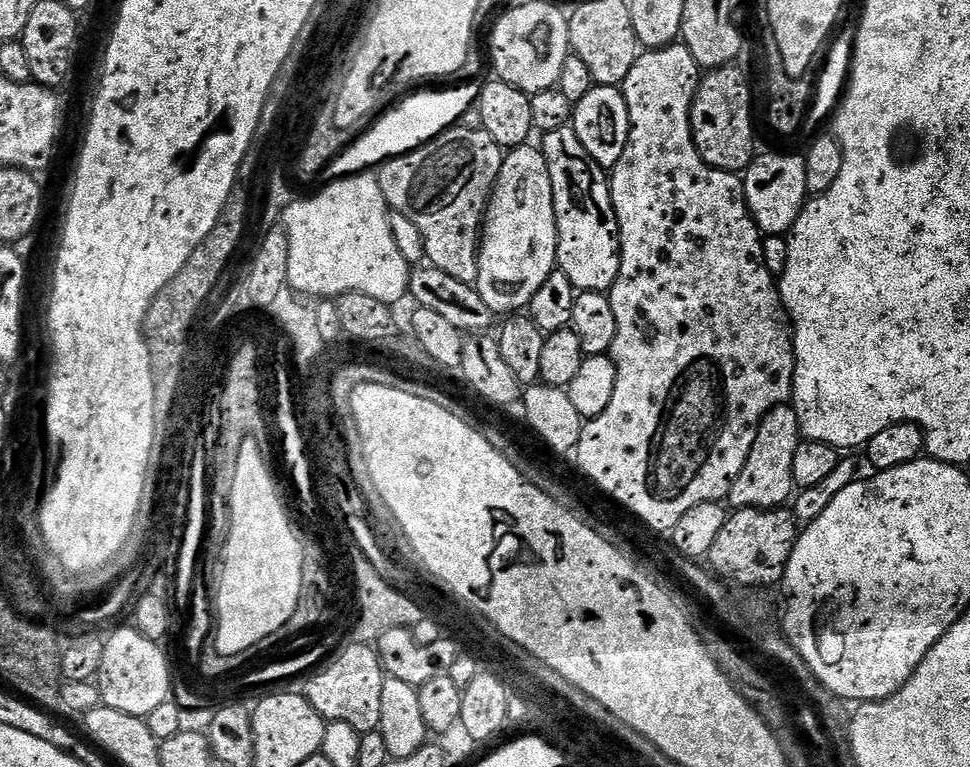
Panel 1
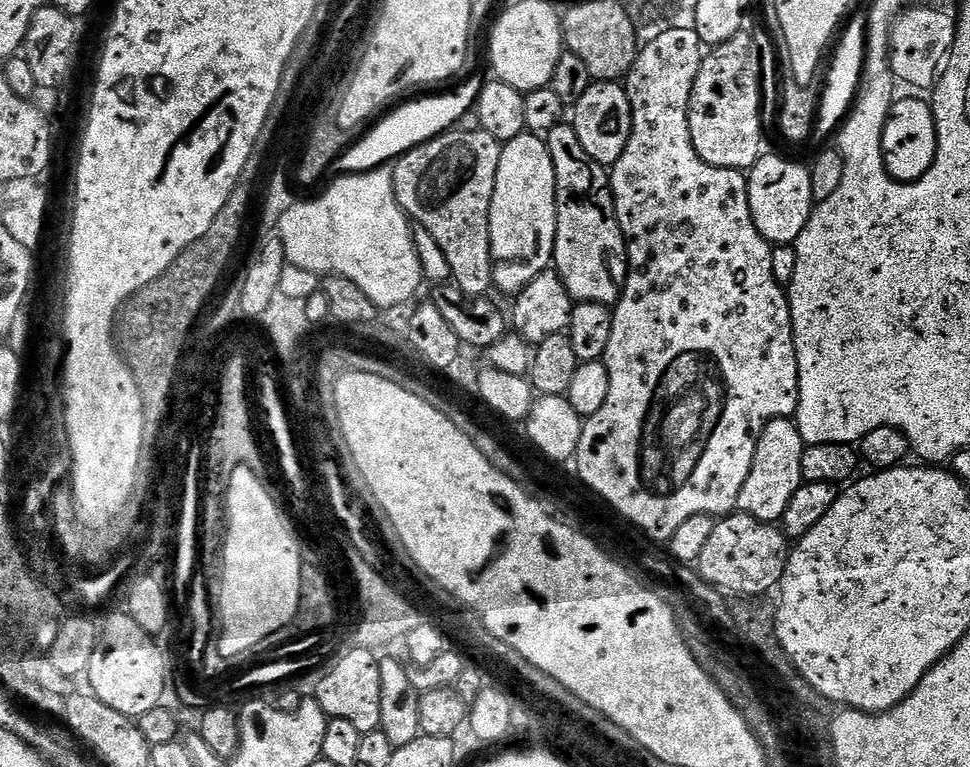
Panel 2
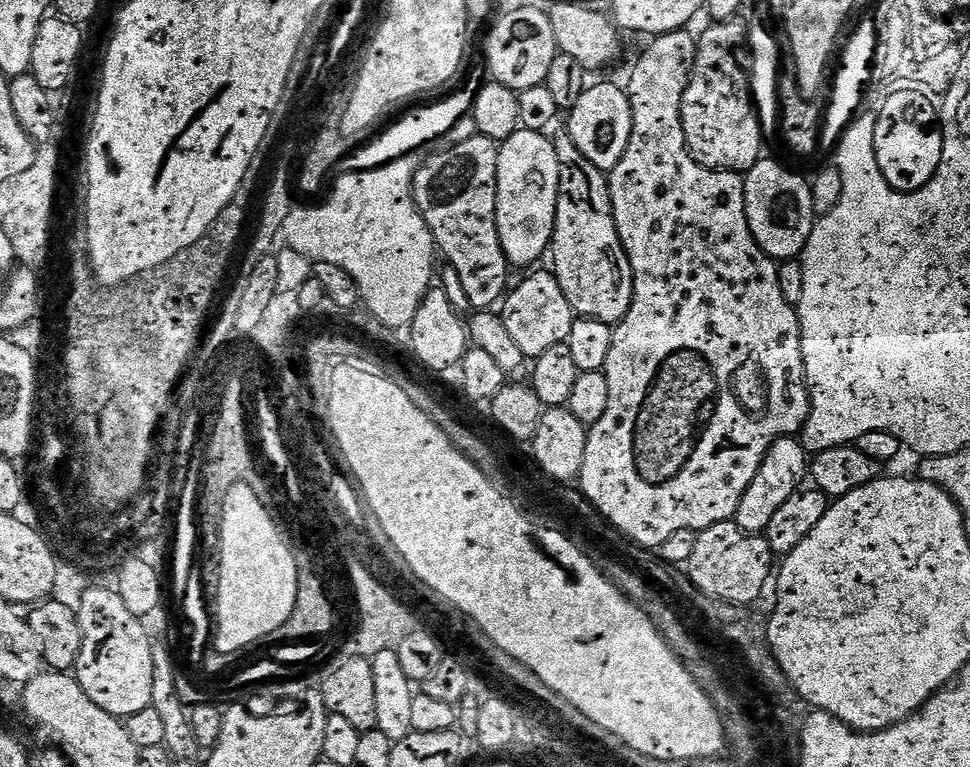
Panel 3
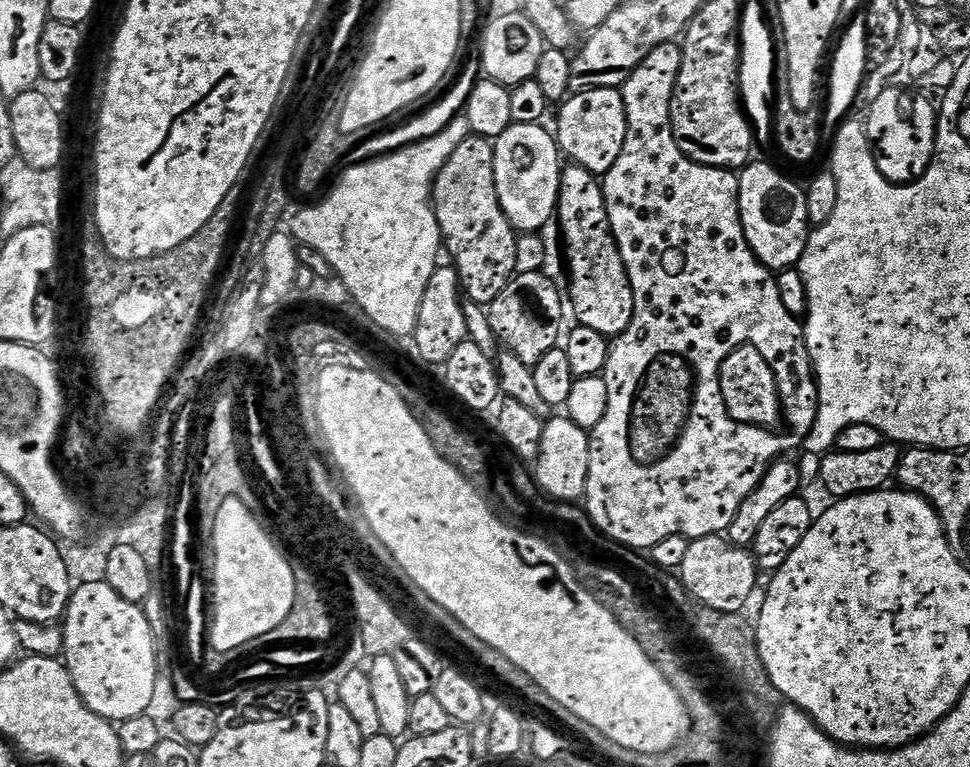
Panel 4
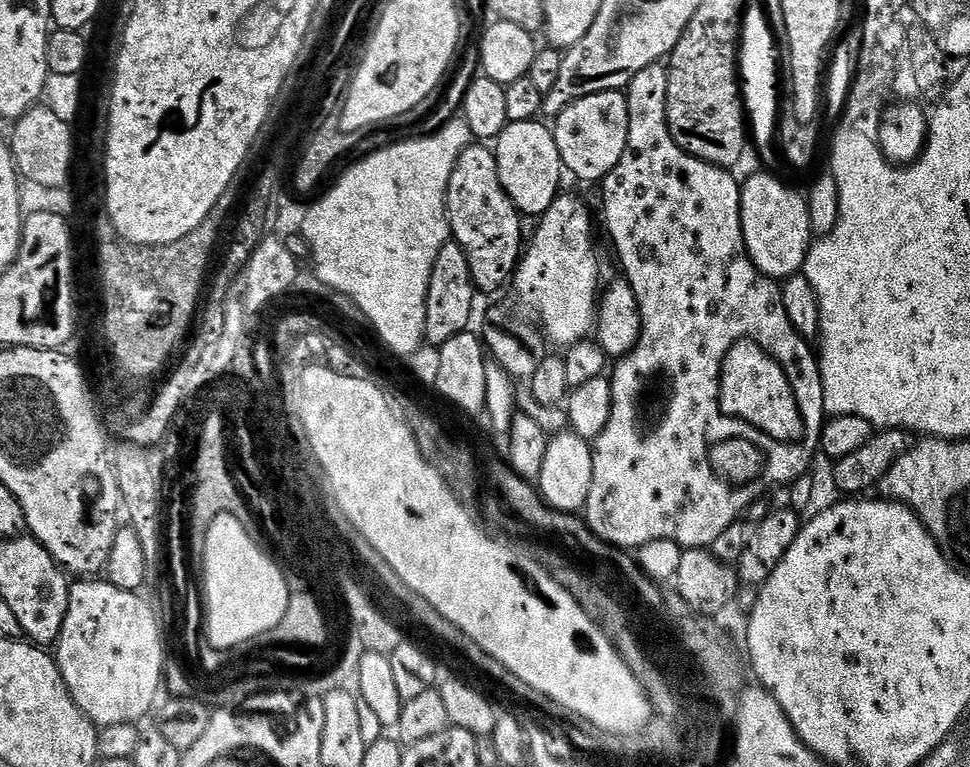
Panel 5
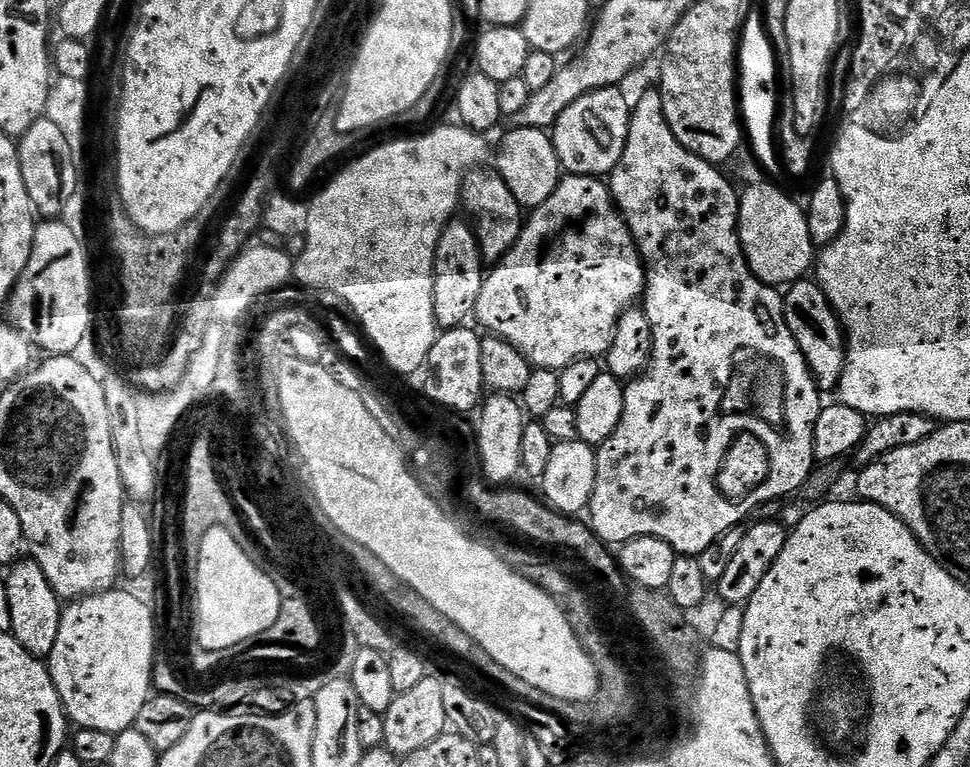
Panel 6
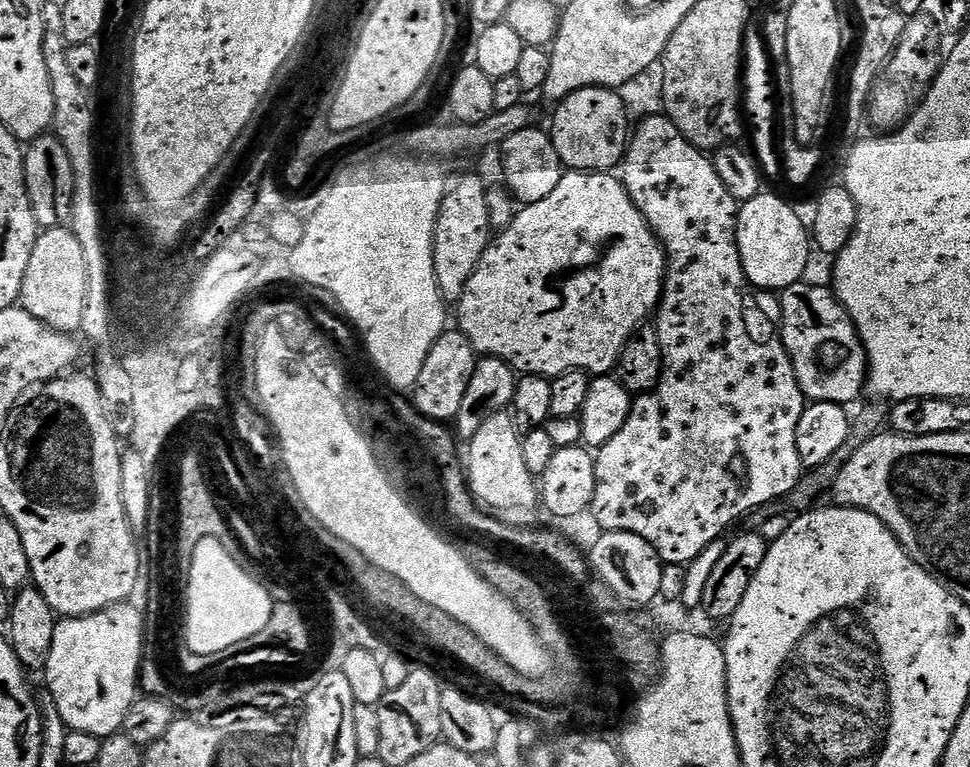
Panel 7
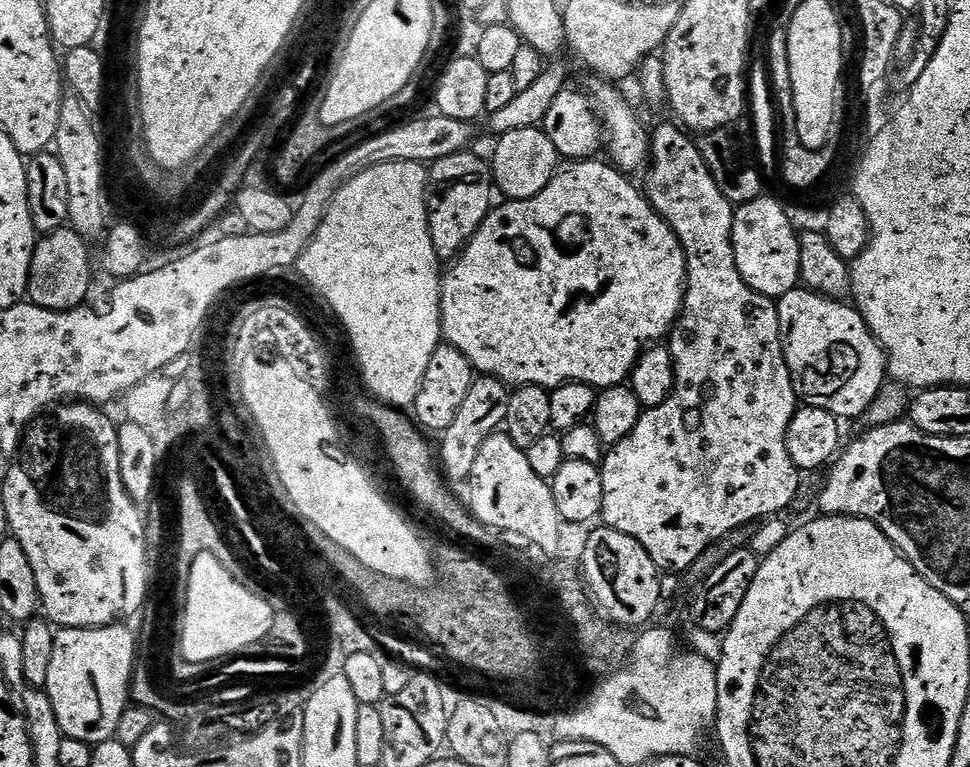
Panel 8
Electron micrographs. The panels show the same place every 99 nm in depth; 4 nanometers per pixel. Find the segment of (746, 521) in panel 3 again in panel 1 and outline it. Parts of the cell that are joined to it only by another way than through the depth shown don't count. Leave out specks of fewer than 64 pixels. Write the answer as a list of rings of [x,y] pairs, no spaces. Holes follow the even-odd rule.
[[[779,404],[771,408],[760,420],[758,434],[754,438],[754,446],[750,446],[750,454],[746,458],[746,466],[742,466],[742,474],[734,482],[727,503],[733,509],[742,508],[784,508],[794,496],[794,450],[798,450],[802,439],[798,414],[788,404]]]

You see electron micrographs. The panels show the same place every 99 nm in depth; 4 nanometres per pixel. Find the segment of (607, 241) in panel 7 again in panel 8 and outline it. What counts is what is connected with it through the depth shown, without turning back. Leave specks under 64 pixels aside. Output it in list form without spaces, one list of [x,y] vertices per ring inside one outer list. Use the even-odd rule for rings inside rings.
[[[593,158],[590,160],[570,160],[561,163],[556,169],[556,173],[552,175],[552,180],[544,187],[538,194],[534,194],[534,198],[529,200],[508,200],[507,202],[497,203],[492,211],[488,213],[488,217],[482,222],[482,226],[474,234],[472,241],[460,251],[460,255],[455,260],[451,261],[452,268],[443,273],[442,283],[440,286],[440,331],[443,339],[454,345],[458,350],[462,350],[462,354],[466,354],[466,358],[472,364],[473,369],[477,373],[486,376],[496,376],[503,380],[509,386],[519,386],[521,384],[536,384],[540,388],[547,388],[549,390],[558,387],[559,384],[569,384],[571,380],[574,382],[582,382],[589,384],[590,387],[597,390],[605,388],[614,388],[623,385],[629,379],[634,370],[634,366],[638,362],[641,351],[645,346],[655,345],[657,342],[669,335],[672,329],[675,328],[677,320],[680,319],[680,311],[684,308],[684,285],[688,283],[688,263],[686,262],[686,254],[682,242],[676,237],[674,230],[665,222],[652,208],[652,203],[649,202],[647,195],[643,191],[640,192],[631,184],[629,177],[621,172],[619,168],[613,166],[611,163],[605,162],[603,159]]]

